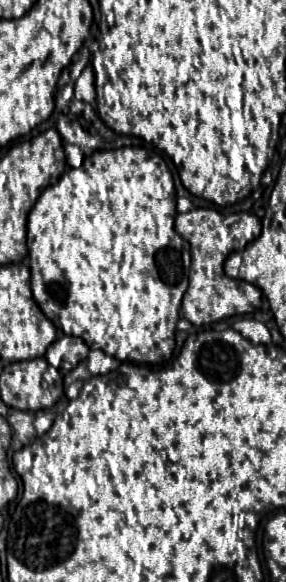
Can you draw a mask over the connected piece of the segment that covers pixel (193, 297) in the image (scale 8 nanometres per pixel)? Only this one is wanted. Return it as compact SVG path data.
M193 208L187 214L177 214L175 230L181 238L189 240L191 267L189 288L183 296L185 306L195 306L211 320L223 320L231 316L251 314L261 306L261 290L245 280L233 280L223 272L225 258L233 252L244 250L261 231L261 220L251 212L223 215L209 208Z

